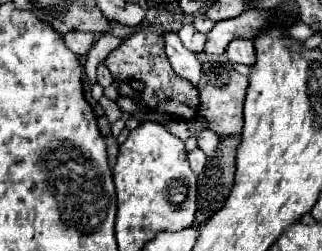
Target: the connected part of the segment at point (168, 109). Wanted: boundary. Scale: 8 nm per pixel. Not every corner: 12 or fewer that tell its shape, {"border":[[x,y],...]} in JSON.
{"border":[[139,28],[107,56],[117,80],[145,82],[146,109],[197,116],[199,94],[165,54],[165,28]]}

